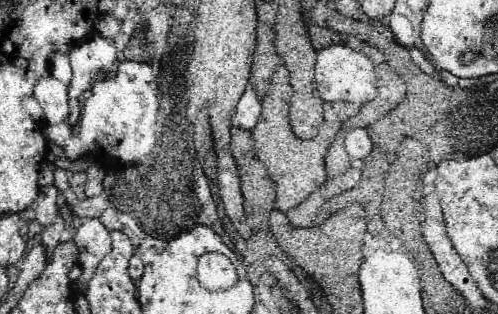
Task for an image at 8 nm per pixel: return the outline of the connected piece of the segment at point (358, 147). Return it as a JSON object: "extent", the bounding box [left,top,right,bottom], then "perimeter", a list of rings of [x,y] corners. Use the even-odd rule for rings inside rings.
{"extent":[343,127,371,159],"perimeter":[[[351,127],[345,133],[343,143],[351,159],[363,159],[371,151],[371,139],[363,127]]]}

